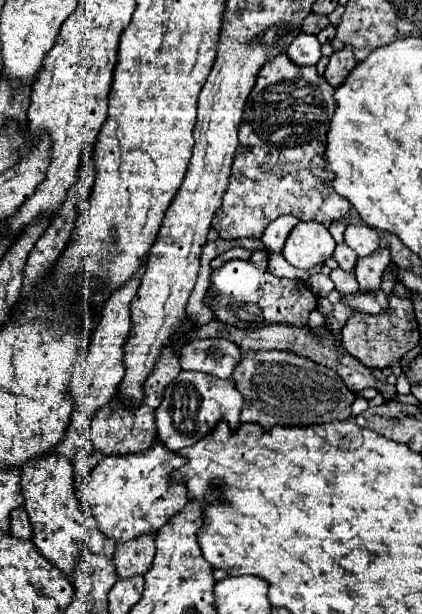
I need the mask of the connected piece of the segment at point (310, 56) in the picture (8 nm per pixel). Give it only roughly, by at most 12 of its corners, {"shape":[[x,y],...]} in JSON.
{"shape":[[301,32],[287,56],[297,66],[317,64],[317,36]]}

